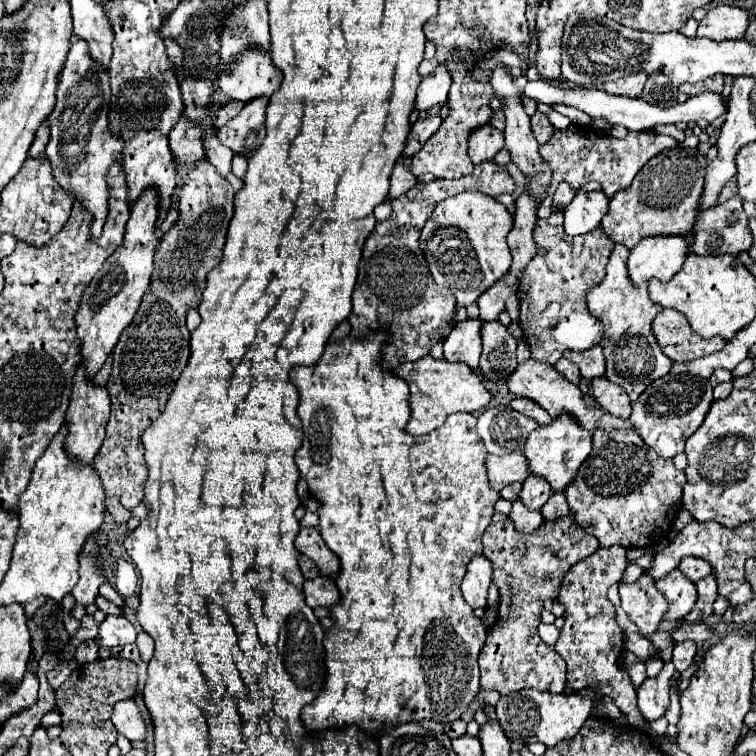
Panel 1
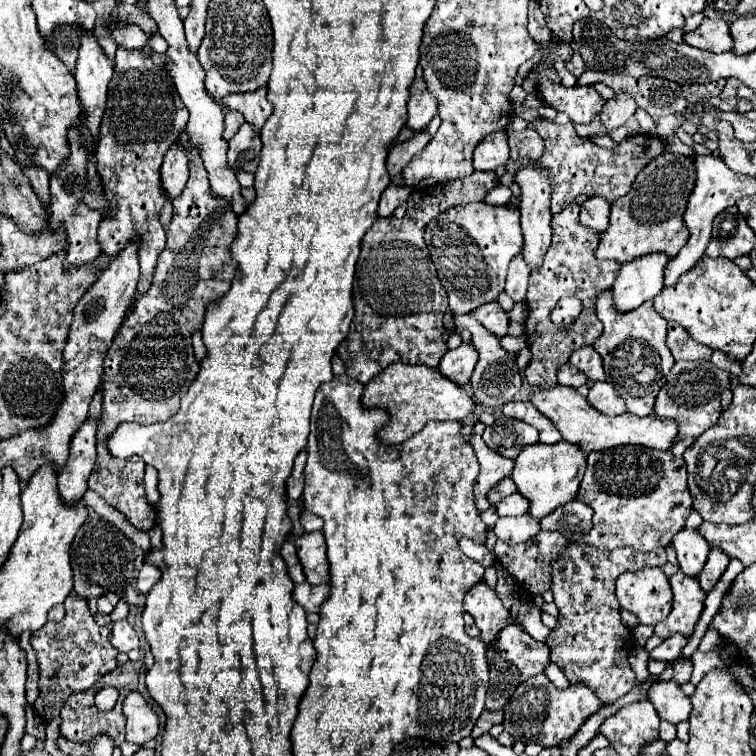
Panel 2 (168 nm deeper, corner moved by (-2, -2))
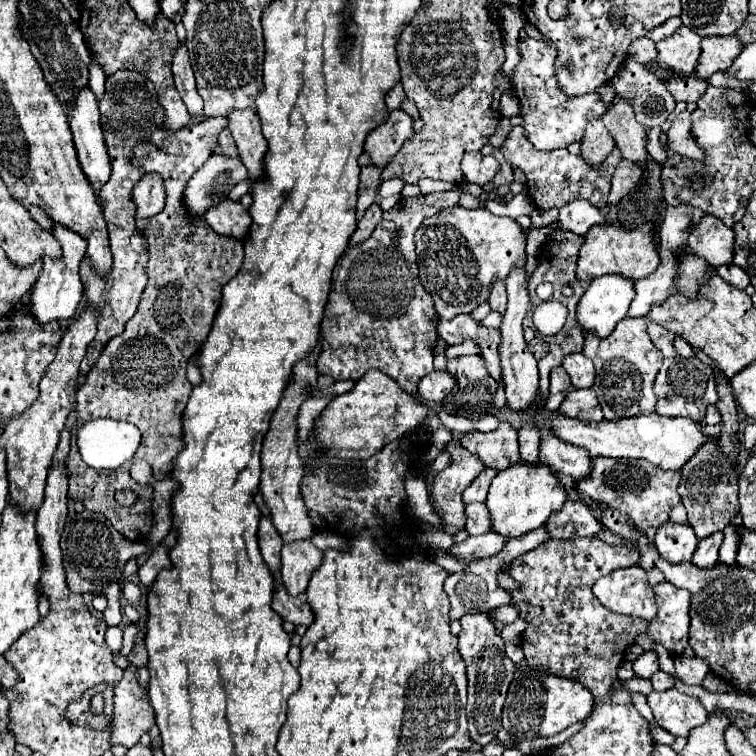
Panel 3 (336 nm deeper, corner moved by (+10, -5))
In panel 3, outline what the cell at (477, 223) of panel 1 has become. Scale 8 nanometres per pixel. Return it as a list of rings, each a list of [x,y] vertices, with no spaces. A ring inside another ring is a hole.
[[[454,206],[438,212],[424,220],[416,230],[414,240],[420,282],[434,298],[438,316],[446,320],[458,314],[470,314],[478,304],[488,300],[490,288],[496,280],[504,280],[512,266],[526,262],[526,242],[520,224],[508,216],[494,216],[486,208],[466,210]]]

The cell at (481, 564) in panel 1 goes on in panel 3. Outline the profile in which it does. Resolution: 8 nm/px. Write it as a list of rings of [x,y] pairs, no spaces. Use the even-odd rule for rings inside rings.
[[[472,612],[468,616],[460,618],[462,632],[458,640],[458,650],[466,662],[468,670],[468,704],[466,704],[466,716],[470,726],[470,736],[478,744],[490,744],[494,736],[500,732],[500,712],[506,698],[506,690],[512,682],[512,676],[516,672],[516,664],[506,656],[504,652],[504,640],[498,636],[494,624],[488,620],[482,612]]]

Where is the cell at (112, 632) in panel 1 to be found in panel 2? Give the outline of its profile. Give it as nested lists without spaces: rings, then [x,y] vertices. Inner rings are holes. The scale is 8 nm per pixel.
[[[118,621],[118,623],[114,623],[112,635],[110,635],[110,643],[118,651],[128,653],[128,651],[138,649],[138,635],[136,635],[136,631],[132,629],[132,625],[128,621]]]

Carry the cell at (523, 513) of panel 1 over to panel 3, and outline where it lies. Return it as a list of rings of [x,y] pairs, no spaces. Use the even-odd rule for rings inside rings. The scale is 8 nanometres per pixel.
[[[486,532],[484,536],[468,536],[468,540],[454,544],[450,552],[460,560],[476,560],[476,558],[488,558],[500,552],[504,548],[504,536],[496,536],[496,532]]]

